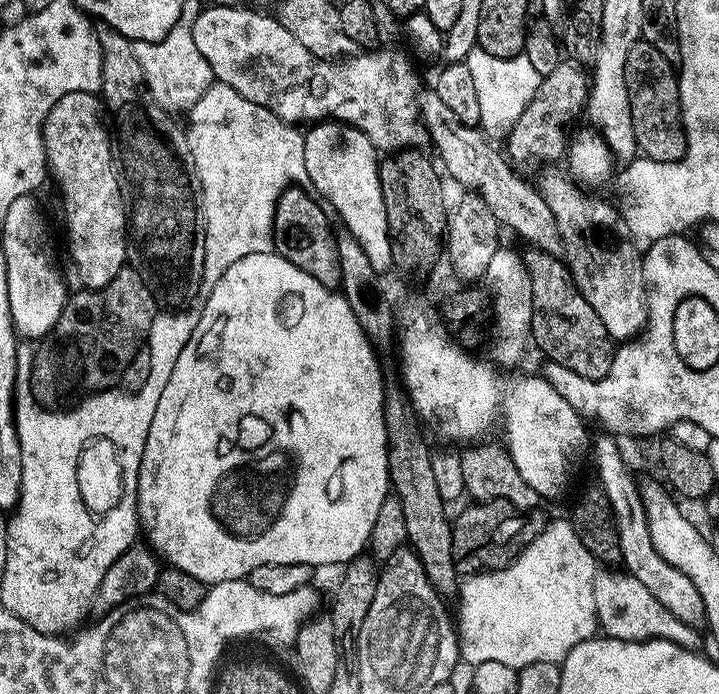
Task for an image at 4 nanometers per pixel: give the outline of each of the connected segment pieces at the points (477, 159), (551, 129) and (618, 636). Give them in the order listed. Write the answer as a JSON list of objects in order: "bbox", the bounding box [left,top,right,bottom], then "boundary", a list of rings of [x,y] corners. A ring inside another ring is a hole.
[{"bbox":[420,90,566,258],"boundary":[[[435,90],[425,91],[420,97],[421,121],[430,140],[433,140],[440,156],[444,162],[447,172],[462,186],[472,192],[479,192],[485,204],[492,210],[492,214],[497,218],[499,225],[510,227],[524,239],[529,240],[529,245],[536,247],[541,252],[550,253],[551,256],[560,258],[566,252],[566,245],[560,234],[560,227],[554,218],[553,211],[547,206],[544,194],[539,192],[520,175],[515,174],[515,167],[502,155],[499,160],[494,159],[492,148],[486,143],[480,130],[473,125],[462,123],[457,115],[449,110],[446,102],[438,97]]]},{"bbox":[506,61,590,166],"boundary":[[[559,61],[554,70],[540,82],[539,89],[535,92],[534,98],[523,109],[516,124],[509,129],[506,139],[508,139],[508,152],[506,151],[509,161],[516,166],[520,164],[538,164],[540,162],[554,162],[559,157],[563,157],[568,144],[568,133],[566,126],[575,118],[576,114],[582,112],[587,105],[588,94],[590,91],[590,78],[587,71],[575,61]]]},{"bbox":[594,570,700,649],"boundary":[[[624,570],[597,571],[594,578],[594,606],[598,628],[605,637],[614,640],[669,640],[683,648],[699,649],[700,636],[695,627],[680,621],[654,594]],[[608,571],[608,572],[604,572]]]}]

